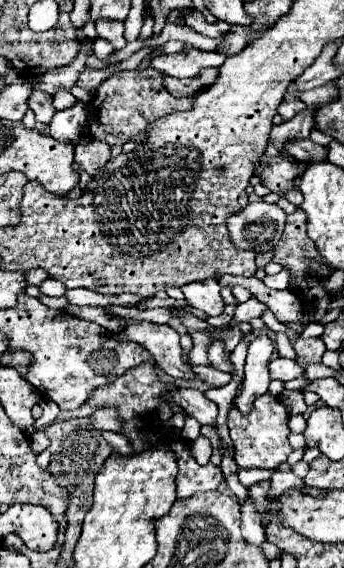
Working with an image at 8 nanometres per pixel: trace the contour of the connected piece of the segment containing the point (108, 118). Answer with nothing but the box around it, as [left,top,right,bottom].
[89,68,193,146]

